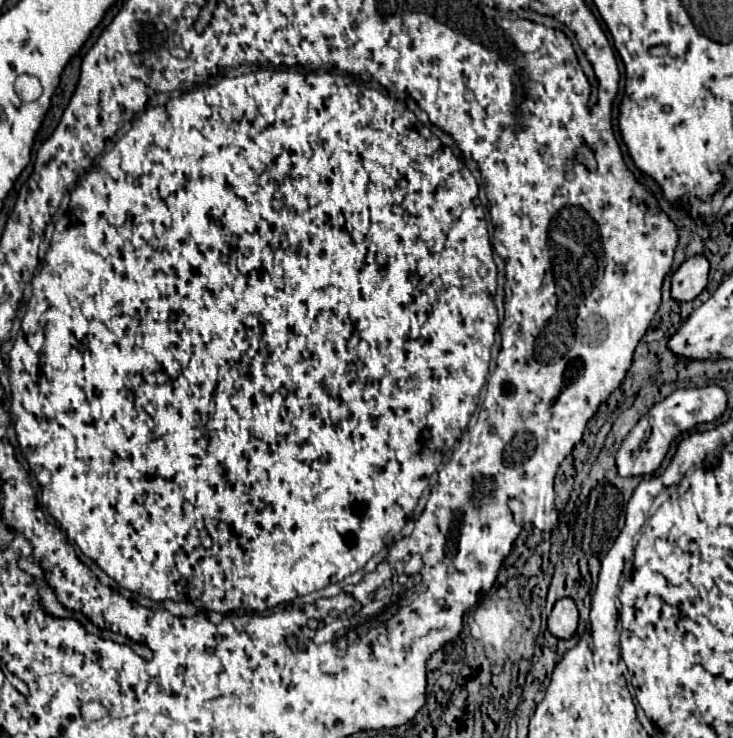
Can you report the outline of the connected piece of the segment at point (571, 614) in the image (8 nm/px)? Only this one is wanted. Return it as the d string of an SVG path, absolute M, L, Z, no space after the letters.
M563 597L553 605L547 625L555 637L569 639L577 629L577 621L579 621L579 613L577 613L575 601L569 597Z

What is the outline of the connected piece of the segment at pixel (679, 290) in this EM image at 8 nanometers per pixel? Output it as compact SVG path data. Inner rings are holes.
M705 255L689 257L671 279L671 295L677 301L695 299L707 285L709 277L709 261Z

